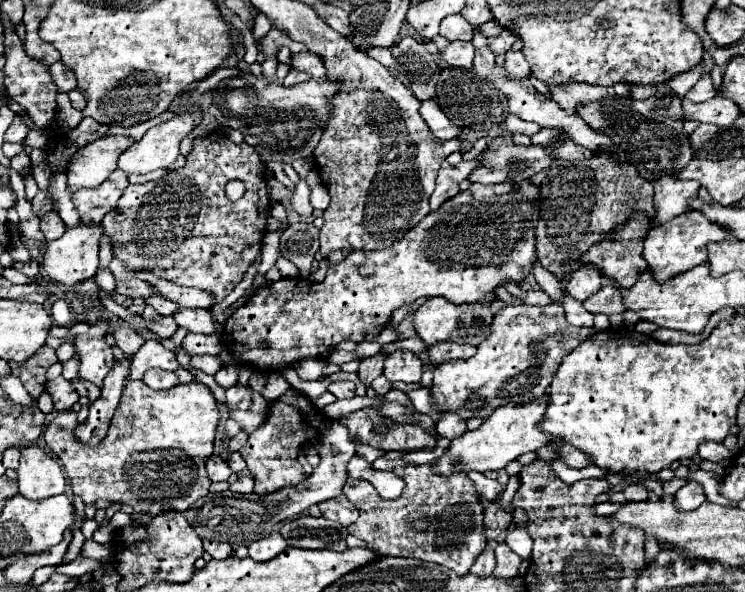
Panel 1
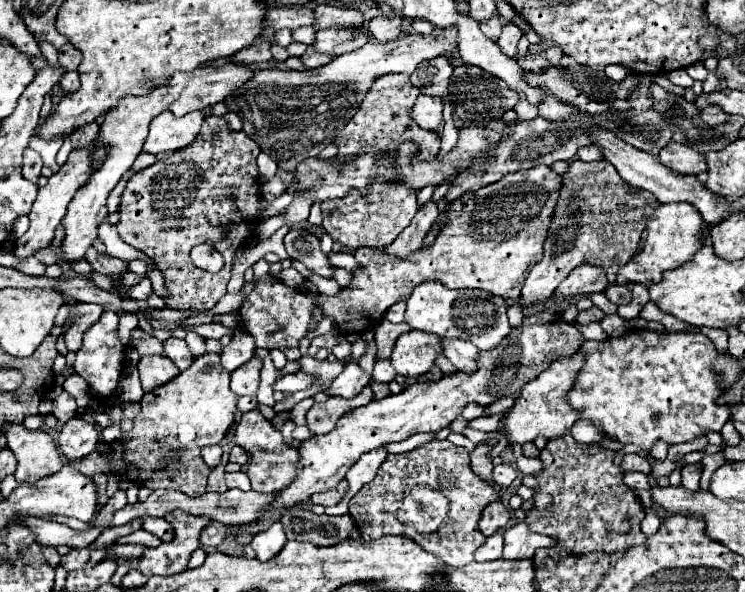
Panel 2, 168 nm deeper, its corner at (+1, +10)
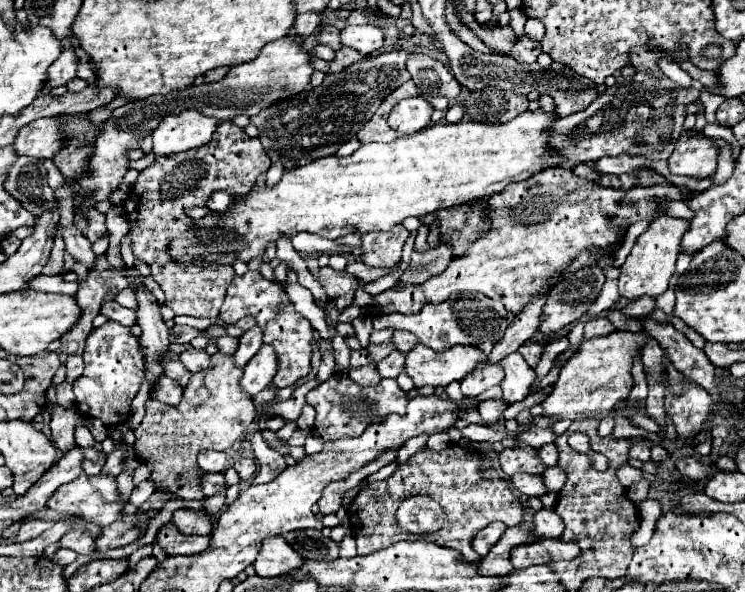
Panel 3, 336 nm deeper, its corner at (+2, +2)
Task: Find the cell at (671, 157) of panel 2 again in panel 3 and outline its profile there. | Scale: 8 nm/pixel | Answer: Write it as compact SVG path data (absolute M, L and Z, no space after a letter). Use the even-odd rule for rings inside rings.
M682 133L678 145L668 159L670 171L676 175L690 177L710 177L716 171L718 145L708 137L698 137L696 133Z

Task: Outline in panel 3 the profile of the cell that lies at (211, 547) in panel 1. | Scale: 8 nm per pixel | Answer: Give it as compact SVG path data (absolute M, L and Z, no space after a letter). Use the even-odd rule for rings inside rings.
M174 521L166 523L158 531L158 545L168 553L168 555L196 555L202 553L210 543L210 537L202 535L184 535L178 531Z

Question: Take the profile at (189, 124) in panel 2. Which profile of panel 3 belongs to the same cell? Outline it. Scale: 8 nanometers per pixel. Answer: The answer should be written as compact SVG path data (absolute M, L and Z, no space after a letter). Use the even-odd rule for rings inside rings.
M194 109L164 117L154 129L154 155L172 155L210 143L218 121Z

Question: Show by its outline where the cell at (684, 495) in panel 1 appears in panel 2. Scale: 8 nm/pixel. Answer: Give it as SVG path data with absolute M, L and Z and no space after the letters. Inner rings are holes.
M701 463L685 465L681 469L681 485L687 491L699 491L699 479L701 479Z

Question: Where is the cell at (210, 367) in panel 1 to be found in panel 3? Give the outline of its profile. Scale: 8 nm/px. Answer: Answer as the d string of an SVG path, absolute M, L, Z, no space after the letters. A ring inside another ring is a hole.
M222 335L218 339L218 347L222 353L226 355L234 355L234 349L238 347L238 337L230 337L230 335Z

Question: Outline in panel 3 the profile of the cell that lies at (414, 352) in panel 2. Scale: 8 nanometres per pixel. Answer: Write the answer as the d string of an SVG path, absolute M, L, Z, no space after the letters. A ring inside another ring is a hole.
M418 343L408 355L406 355L406 373L414 379L416 387L446 387L452 381L462 381L466 373L472 373L474 367L482 361L482 351L472 345L454 345L452 349L446 349L442 353Z

